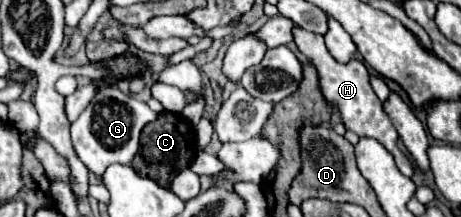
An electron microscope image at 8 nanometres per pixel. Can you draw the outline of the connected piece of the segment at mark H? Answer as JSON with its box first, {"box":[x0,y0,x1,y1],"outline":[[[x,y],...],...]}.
{"box":[294,27,414,177],"outline":[[[300,27],[294,29],[294,41],[296,41],[298,49],[316,67],[316,71],[318,71],[318,87],[320,87],[324,99],[328,101],[328,105],[332,105],[340,113],[344,127],[348,131],[354,131],[360,137],[374,137],[374,139],[378,139],[394,155],[398,169],[406,177],[412,177],[414,175],[414,165],[406,157],[406,153],[402,153],[398,149],[398,131],[390,123],[388,115],[382,111],[382,103],[380,103],[380,99],[376,97],[376,93],[372,91],[372,87],[368,83],[368,69],[366,69],[364,61],[352,59],[350,63],[338,63],[330,55],[330,51],[326,49],[326,43],[324,43],[324,37],[322,35],[312,33],[312,31],[306,31],[306,29],[300,29]]]}

